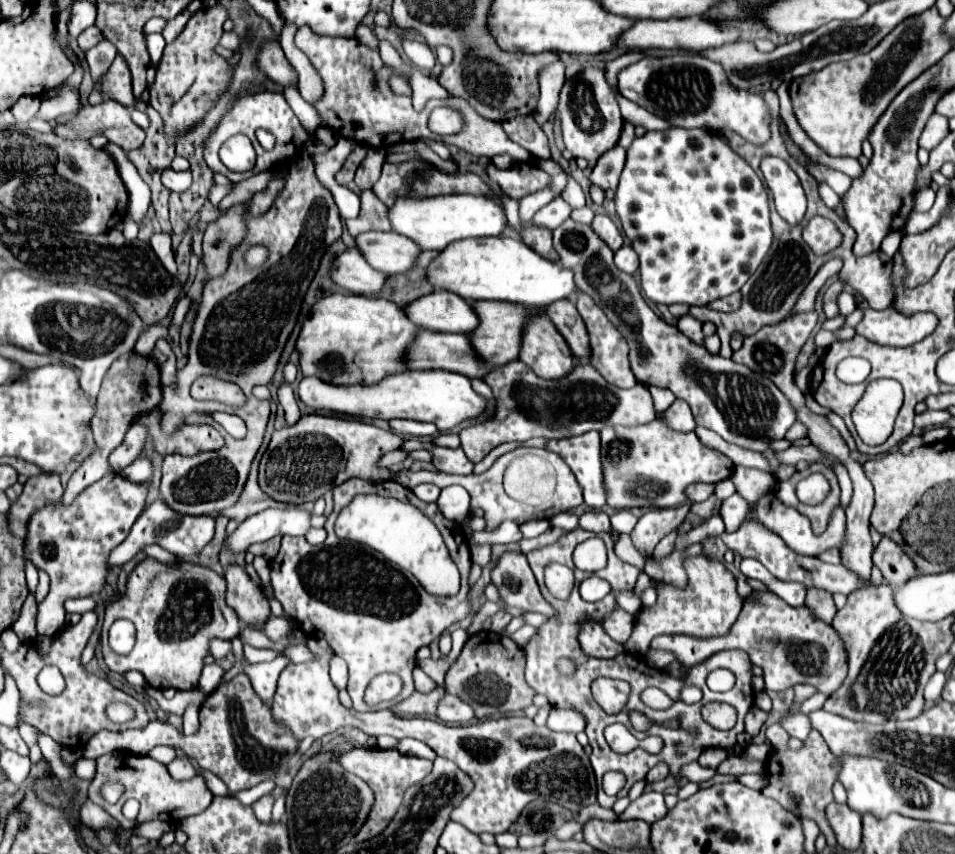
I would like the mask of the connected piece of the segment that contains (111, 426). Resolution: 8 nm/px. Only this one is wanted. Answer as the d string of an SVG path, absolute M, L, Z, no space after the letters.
M130 354L128 358L118 358L110 370L104 376L100 394L98 394L98 410L92 418L92 434L94 434L94 442L96 442L96 452L90 454L82 466L72 474L62 504L70 504L74 502L74 498L88 488L90 484L98 482L100 478L112 474L114 470L108 466L108 456L110 452L122 444L130 424L144 412L158 408L160 404L160 368L152 358L144 358L138 354Z

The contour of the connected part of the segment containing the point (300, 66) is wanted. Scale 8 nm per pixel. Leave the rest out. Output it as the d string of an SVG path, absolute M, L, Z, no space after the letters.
M284 24L280 44L282 44L282 50L284 50L288 62L292 62L292 66L298 72L298 90L300 90L302 98L306 102L312 102L322 96L322 80L316 74L316 70L312 68L312 64L308 64L308 58L294 46L294 34L296 34L296 26Z

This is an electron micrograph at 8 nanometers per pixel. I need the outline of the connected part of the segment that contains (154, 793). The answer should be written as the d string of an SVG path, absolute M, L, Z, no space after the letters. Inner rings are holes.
M110 752L110 754L104 754L104 756L96 758L96 776L90 782L88 798L94 804L106 808L124 828L134 828L136 824L144 824L144 822L150 822L150 820L166 820L166 822L176 824L182 818L188 818L188 816L204 812L214 796L206 788L206 784L204 784L204 780L200 776L196 776L196 790L190 790L188 782L172 780L168 770L166 770L166 766L156 760L152 760L152 758L148 758L148 756L138 756L138 766L128 766L124 752ZM106 780L118 780L118 782L126 784L126 798L136 798L142 804L142 810L140 810L136 820L126 820L124 818L122 804L120 806L112 806L112 808L108 804L104 804L104 800L100 796L100 786Z

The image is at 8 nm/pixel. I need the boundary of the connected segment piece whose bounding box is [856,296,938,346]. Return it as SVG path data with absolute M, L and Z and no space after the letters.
M858 296L858 304L864 306L864 318L856 326L856 332L870 342L882 346L912 346L934 332L938 318L930 312L918 312L904 316L894 308L872 310L866 300Z

